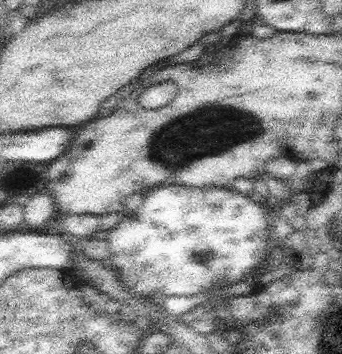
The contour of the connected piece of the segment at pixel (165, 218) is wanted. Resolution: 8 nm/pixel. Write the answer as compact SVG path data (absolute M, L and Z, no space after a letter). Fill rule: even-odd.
M167 185L145 193L144 201L135 210L135 214L123 217L121 222L116 224L111 230L103 232L101 237L109 242L109 248L111 249L111 254L106 261L107 264L115 271L115 275L123 281L123 288L127 287L133 295L151 296L153 294L165 294L165 296L195 296L205 288L211 289L218 280L220 282L229 280L230 284L237 283L245 278L245 274L256 268L260 261L267 256L270 234L269 224L267 206L264 203L255 202L249 195L239 193L239 191L233 188L217 187L217 185L203 188L191 188L187 185Z

